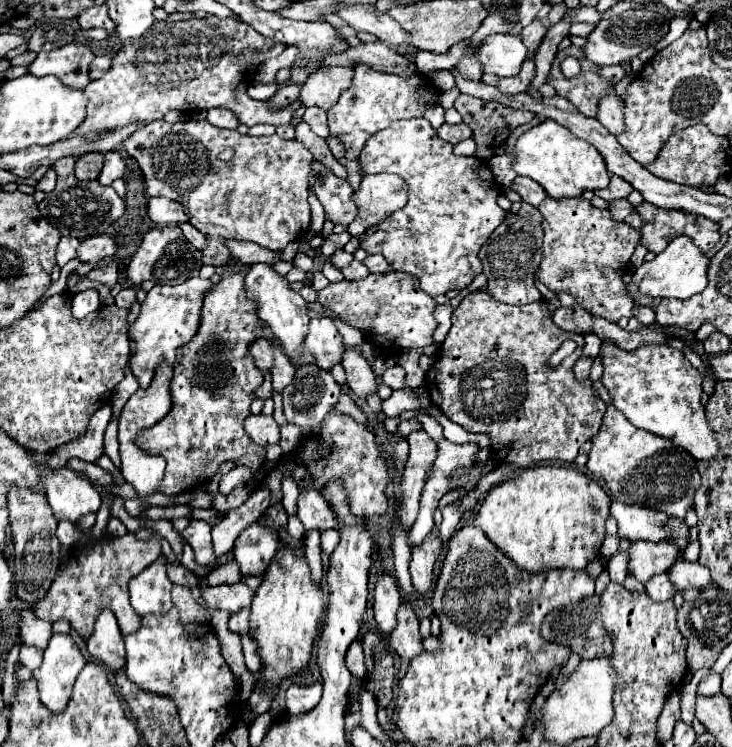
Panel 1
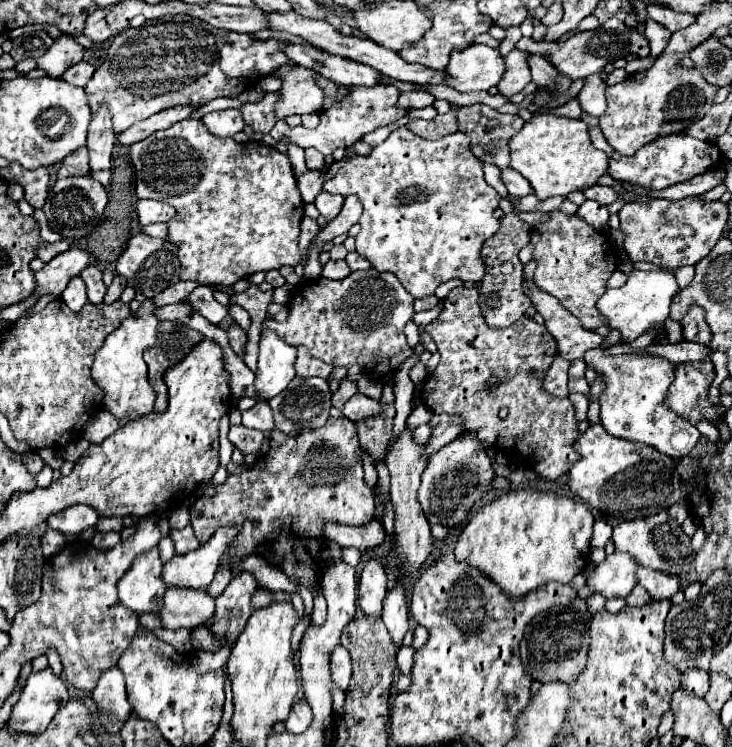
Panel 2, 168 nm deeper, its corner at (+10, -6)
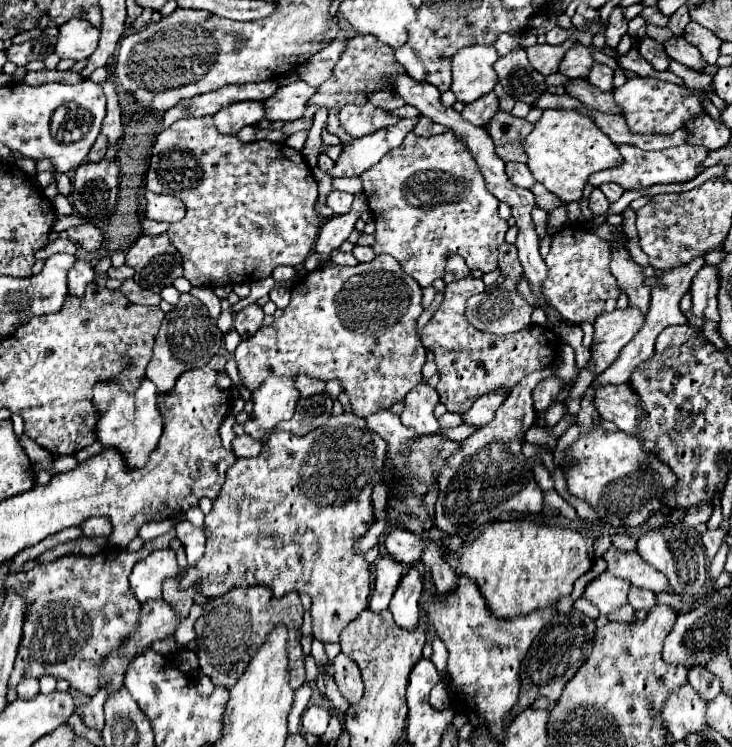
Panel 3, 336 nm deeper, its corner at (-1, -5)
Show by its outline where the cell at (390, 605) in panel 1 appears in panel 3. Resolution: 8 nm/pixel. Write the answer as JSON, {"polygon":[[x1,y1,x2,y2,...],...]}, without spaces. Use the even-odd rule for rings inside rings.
{"polygon":[[386,554,376,560,376,580,374,580,374,592,370,598,372,612,382,612,388,608,402,574,404,574,402,564,396,562,392,556]]}

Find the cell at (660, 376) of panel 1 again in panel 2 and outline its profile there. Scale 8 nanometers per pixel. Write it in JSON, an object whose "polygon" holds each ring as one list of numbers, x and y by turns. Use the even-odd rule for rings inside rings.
{"polygon":[[589,349,589,353,585,353,585,363,605,375,607,387,601,395,599,405,607,433,649,445,673,459,687,457,693,451,693,447,701,439,697,427,663,405,663,397,673,383,673,365,669,365,669,361,661,361,661,357,645,357,645,353,615,357,605,355,601,349]]}

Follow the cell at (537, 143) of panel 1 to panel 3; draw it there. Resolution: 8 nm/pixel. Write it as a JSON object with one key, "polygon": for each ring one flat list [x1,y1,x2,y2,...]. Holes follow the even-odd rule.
{"polygon":[[544,110,534,130,524,140,528,168,532,176,564,202,578,200,588,182,588,176,622,162,616,144,590,120,574,110]]}

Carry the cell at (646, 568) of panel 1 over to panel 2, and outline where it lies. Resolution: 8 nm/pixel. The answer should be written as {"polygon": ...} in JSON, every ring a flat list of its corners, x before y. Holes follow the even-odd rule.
{"polygon":[[615,551,607,555,587,579,587,585,593,593,601,593,603,597,627,597,631,589,637,585,635,571,637,563,627,555]]}

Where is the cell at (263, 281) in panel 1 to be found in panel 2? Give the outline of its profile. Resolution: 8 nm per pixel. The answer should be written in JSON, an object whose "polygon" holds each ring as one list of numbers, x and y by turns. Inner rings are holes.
{"polygon":[[265,329,261,333,261,341,259,341,259,367,257,367,257,373,255,373,255,393,261,401,269,401,273,397,277,397,283,389,287,389,289,381,295,377,295,369,293,369,293,363,295,363,295,357,297,357,297,349,287,345,285,341,281,341,273,331]]}

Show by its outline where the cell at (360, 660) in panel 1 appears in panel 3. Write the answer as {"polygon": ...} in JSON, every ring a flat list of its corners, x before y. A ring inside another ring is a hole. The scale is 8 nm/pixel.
{"polygon":[[340,652,336,658,334,658,334,670,336,670,336,684,342,692,342,696,354,704,360,700,362,696,362,678,360,678,360,668,358,664,346,656,344,652]]}

